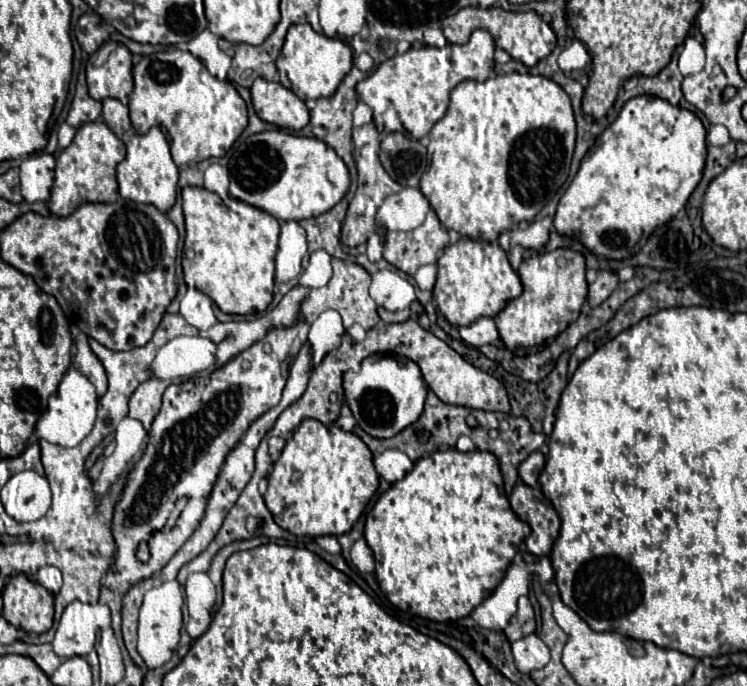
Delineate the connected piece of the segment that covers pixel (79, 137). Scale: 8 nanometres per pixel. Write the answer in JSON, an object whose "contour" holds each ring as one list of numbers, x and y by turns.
{"contour":[[101,121,85,123,77,129,71,145,55,161,55,185,47,201,49,211,57,217,67,217,85,201,115,203,119,199,115,167,125,157,123,141]]}

